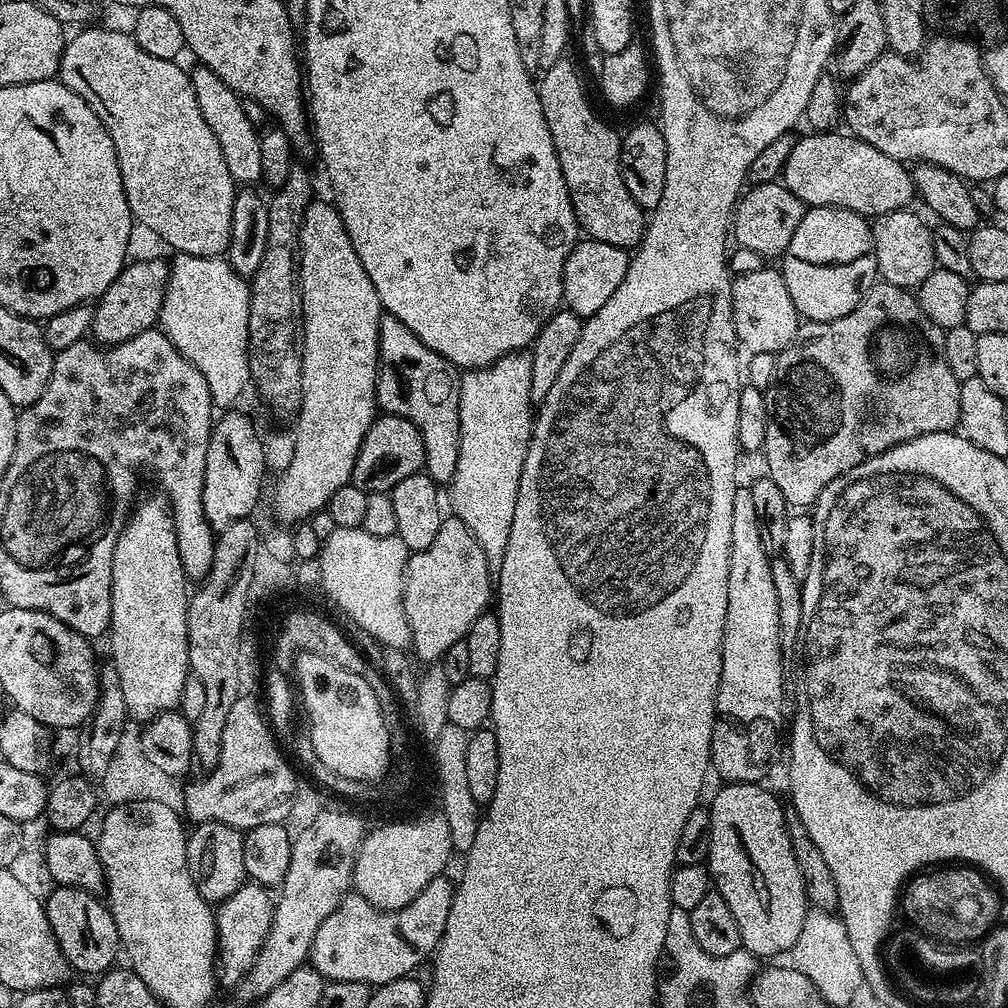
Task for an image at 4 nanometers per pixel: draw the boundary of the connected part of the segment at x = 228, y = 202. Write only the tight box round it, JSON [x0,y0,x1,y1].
[58,27,238,257]

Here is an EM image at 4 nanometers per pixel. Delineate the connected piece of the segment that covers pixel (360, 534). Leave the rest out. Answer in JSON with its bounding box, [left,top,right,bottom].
[319,528,411,650]

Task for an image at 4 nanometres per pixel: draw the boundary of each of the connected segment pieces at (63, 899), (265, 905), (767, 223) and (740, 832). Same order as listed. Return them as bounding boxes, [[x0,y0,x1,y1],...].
[[44,886,122,974],[216,882,274,990],[730,182,806,257],[706,783,809,958]]

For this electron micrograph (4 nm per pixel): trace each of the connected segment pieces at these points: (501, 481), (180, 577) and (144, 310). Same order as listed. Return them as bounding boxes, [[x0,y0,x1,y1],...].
[[446,350,534,573],[110,499,190,722],[90,260,169,346]]

